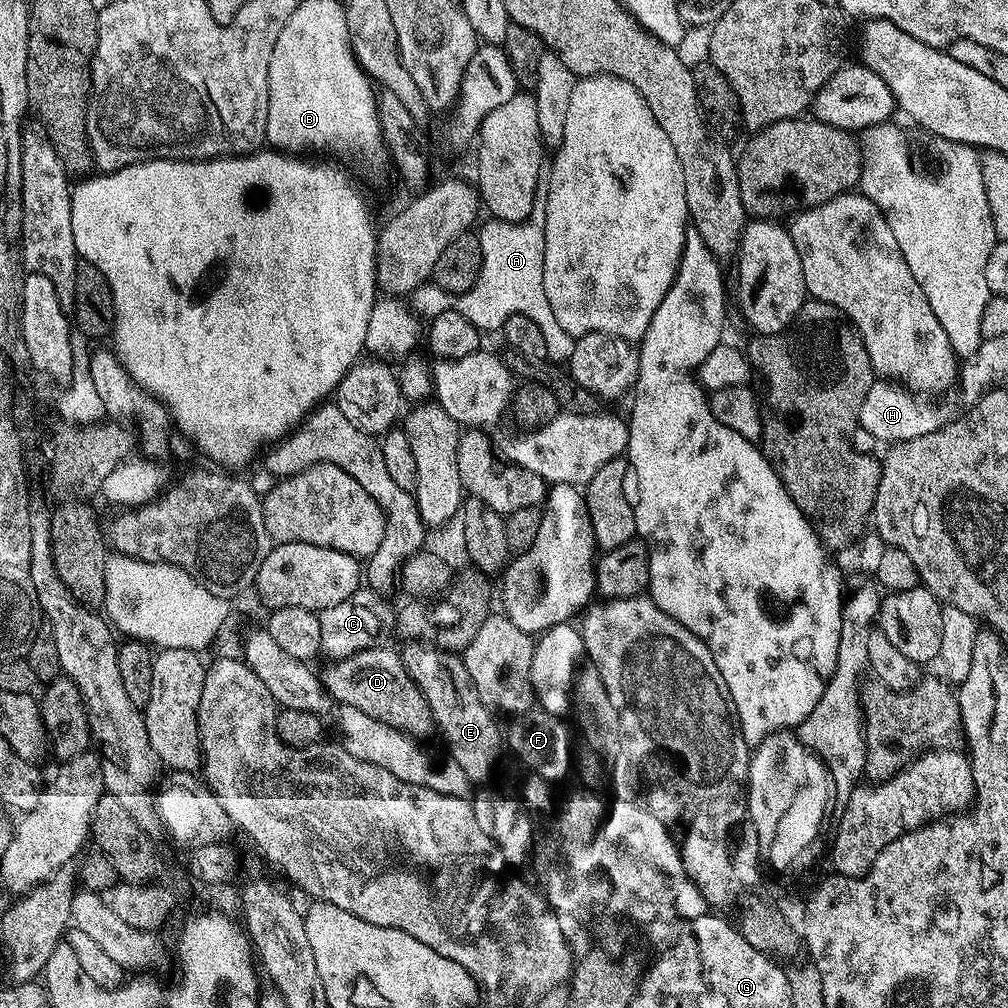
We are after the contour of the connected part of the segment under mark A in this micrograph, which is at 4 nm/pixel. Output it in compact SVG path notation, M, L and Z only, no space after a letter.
M542 170L538 174L538 190L532 212L520 224L511 224L505 220L488 218L478 228L480 245L482 246L482 270L478 274L478 282L465 292L455 293L448 304L455 304L456 311L466 314L470 322L479 328L481 333L488 334L503 329L506 318L510 314L526 314L526 318L534 318L534 323L546 337L546 357L553 364L563 365L574 354L575 339L558 326L558 318L554 318L554 310L550 310L550 301L546 299L546 286L542 286L544 273L544 247L546 246L546 198L550 190L548 172Z

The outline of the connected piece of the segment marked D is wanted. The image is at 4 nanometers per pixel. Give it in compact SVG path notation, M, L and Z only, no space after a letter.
M380 647L362 649L344 660L325 663L324 672L319 673L320 681L337 705L349 704L362 710L362 714L370 714L370 718L378 718L378 722L386 722L386 726L424 738L434 728L430 706L414 678L405 670L401 653L397 649L395 652L392 648Z

